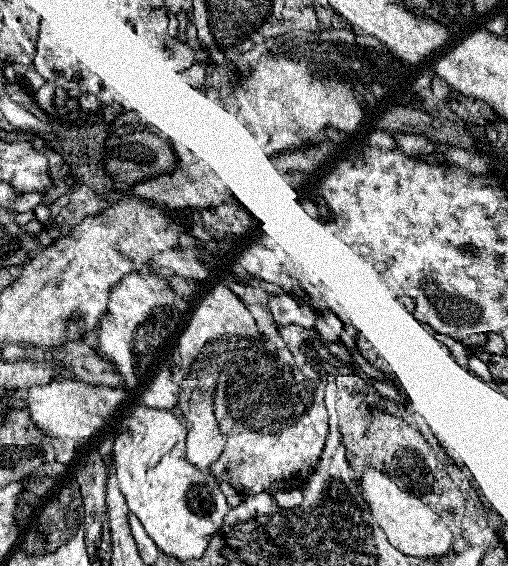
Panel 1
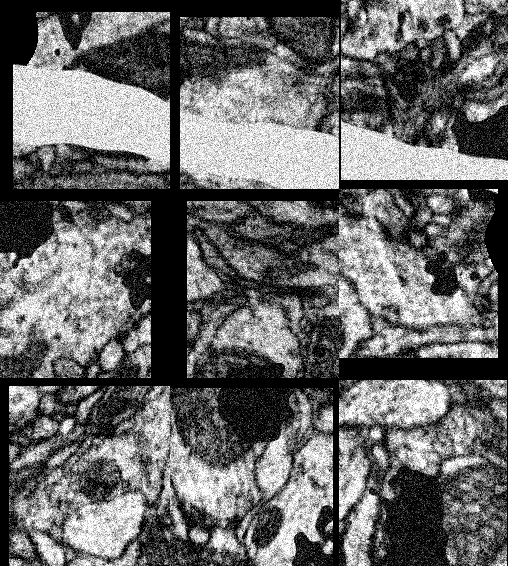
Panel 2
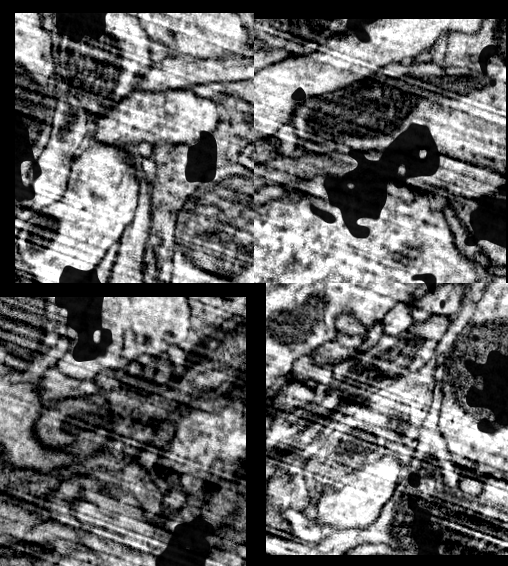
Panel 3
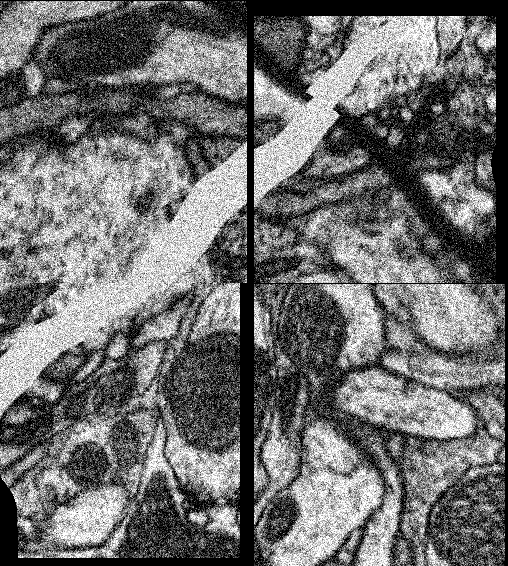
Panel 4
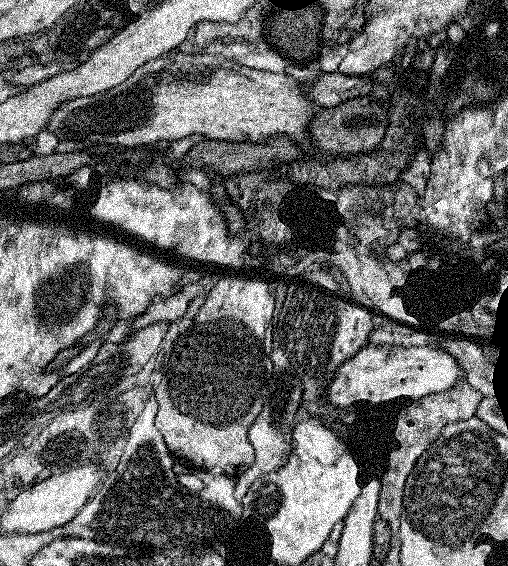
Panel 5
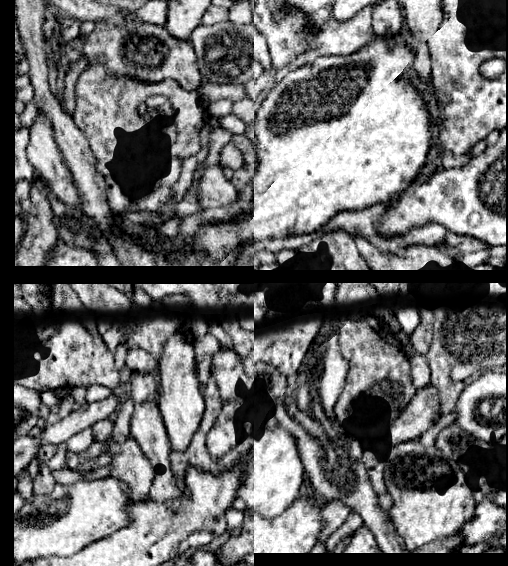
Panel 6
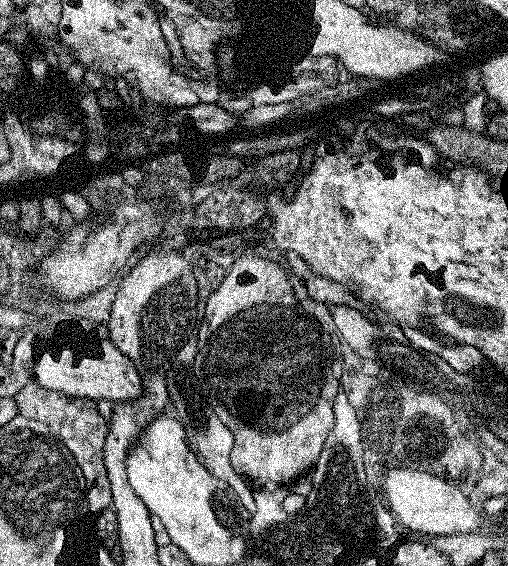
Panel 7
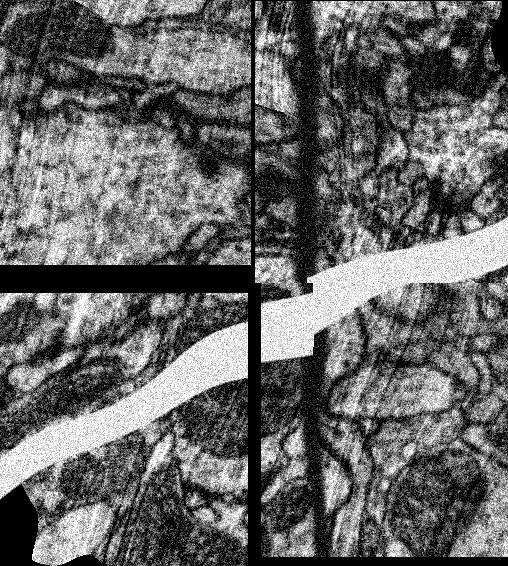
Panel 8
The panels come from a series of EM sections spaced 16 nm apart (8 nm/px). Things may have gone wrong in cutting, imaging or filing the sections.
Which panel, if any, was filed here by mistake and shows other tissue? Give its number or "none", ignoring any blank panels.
6

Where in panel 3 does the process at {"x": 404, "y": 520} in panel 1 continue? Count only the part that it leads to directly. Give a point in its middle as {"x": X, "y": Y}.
{"x": 353, "y": 501}

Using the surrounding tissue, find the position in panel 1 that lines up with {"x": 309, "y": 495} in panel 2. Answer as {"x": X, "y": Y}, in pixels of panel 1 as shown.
{"x": 160, "y": 477}

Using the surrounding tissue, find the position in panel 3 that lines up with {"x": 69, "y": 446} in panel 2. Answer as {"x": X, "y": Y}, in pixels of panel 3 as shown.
{"x": 324, "y": 416}

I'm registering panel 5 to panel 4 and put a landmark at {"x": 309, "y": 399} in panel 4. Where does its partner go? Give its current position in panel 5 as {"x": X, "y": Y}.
{"x": 303, "y": 399}

